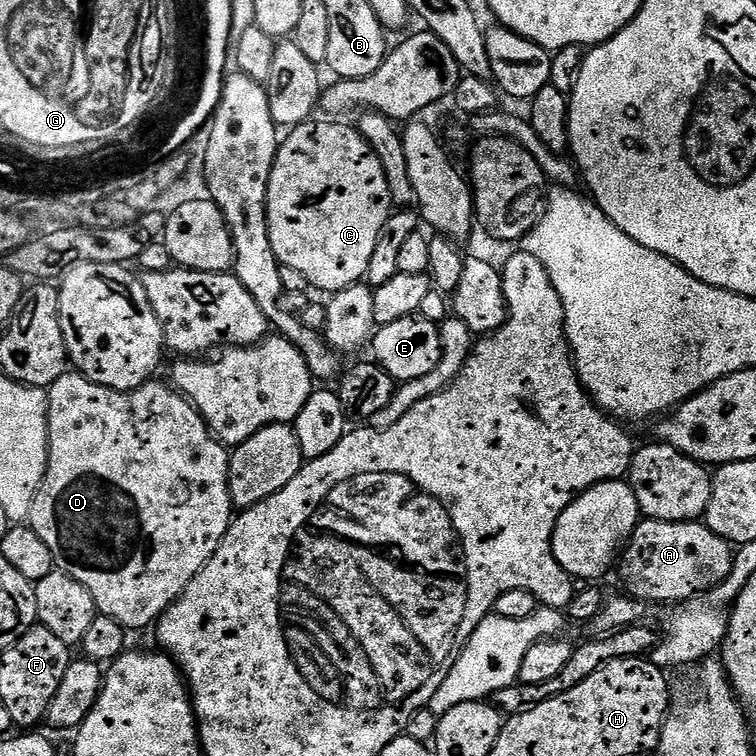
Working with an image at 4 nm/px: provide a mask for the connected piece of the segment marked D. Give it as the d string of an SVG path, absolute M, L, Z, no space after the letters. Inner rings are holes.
M69 370L62 374L62 378L58 378L58 382L54 382L46 389L48 465L27 518L27 523L34 530L34 534L38 534L42 542L46 542L56 568L82 582L82 586L90 590L90 598L94 598L97 613L114 618L114 622L118 622L125 630L148 627L151 629L159 621L161 614L183 594L186 586L190 586L194 574L198 574L198 570L202 570L202 566L210 562L222 538L226 538L226 530L234 519L234 505L228 485L229 449L213 436L208 423L201 418L198 409L185 396L181 396L167 383L164 383L165 385L156 383L146 383L132 392L119 392L113 388L98 386L87 380L80 372Z

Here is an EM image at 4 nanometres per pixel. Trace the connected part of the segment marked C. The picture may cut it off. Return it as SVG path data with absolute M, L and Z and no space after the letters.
M309 122L298 124L295 128L283 137L282 143L276 150L276 161L270 174L268 183L268 225L270 226L270 246L274 246L274 254L279 258L281 264L298 270L306 278L306 282L320 292L335 294L349 288L354 284L359 284L365 279L367 267L370 266L370 257L374 253L374 246L378 243L378 236L385 226L388 217L394 212L394 205L390 198L390 186L386 186L386 174L382 170L382 162L378 162L378 154L366 142L366 138L355 127L344 122L332 122L336 124L316 124Z

